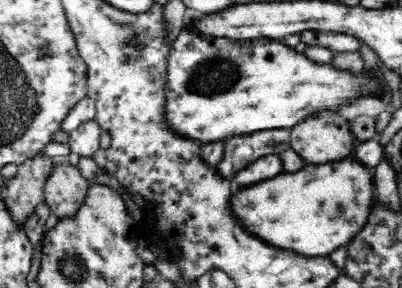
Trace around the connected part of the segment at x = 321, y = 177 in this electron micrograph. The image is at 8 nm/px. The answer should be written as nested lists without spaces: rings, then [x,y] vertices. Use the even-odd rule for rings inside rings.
[[[354,156],[325,164],[306,164],[300,171],[282,173],[248,187],[235,186],[230,202],[232,212],[246,232],[258,236],[262,241],[303,256],[329,256],[338,247],[346,246],[362,231],[377,199],[374,188],[374,171]]]

